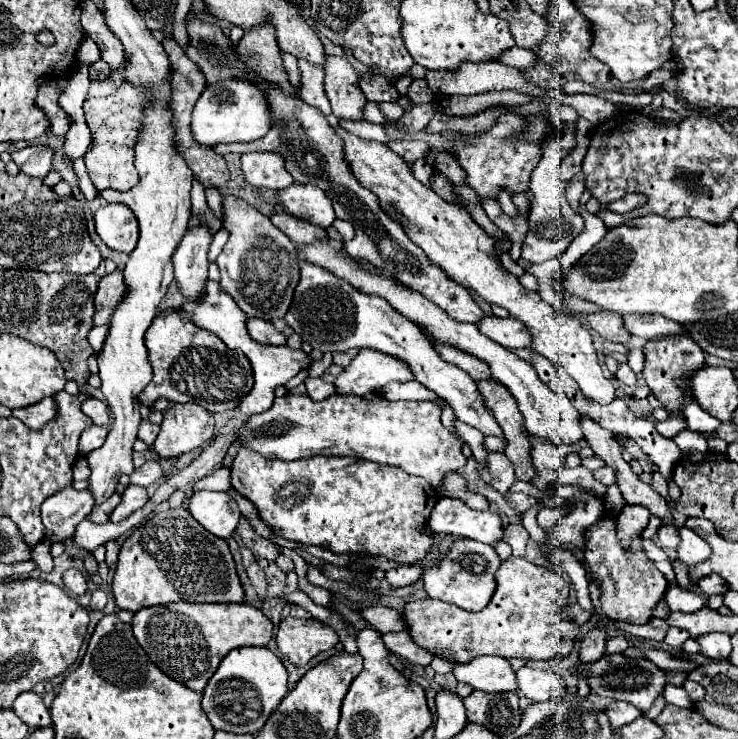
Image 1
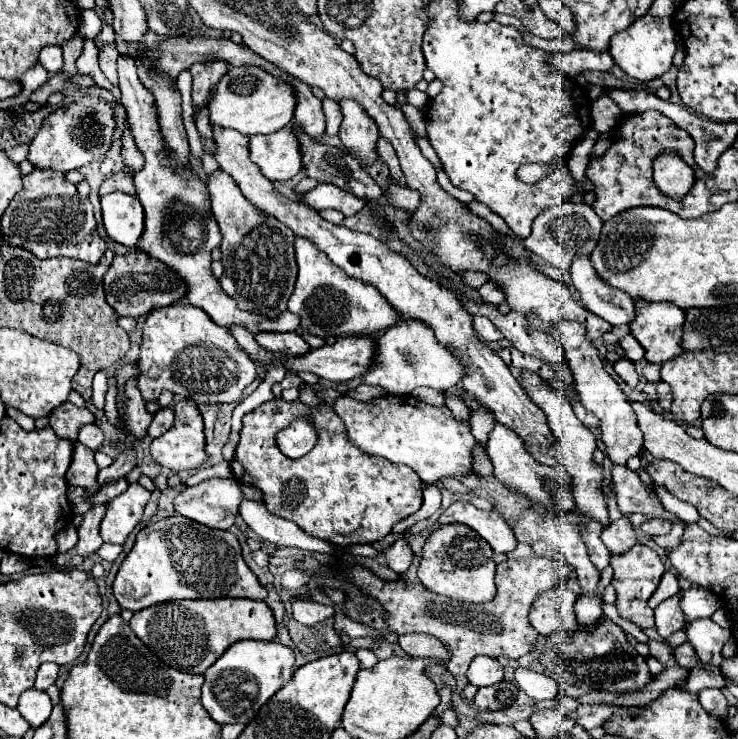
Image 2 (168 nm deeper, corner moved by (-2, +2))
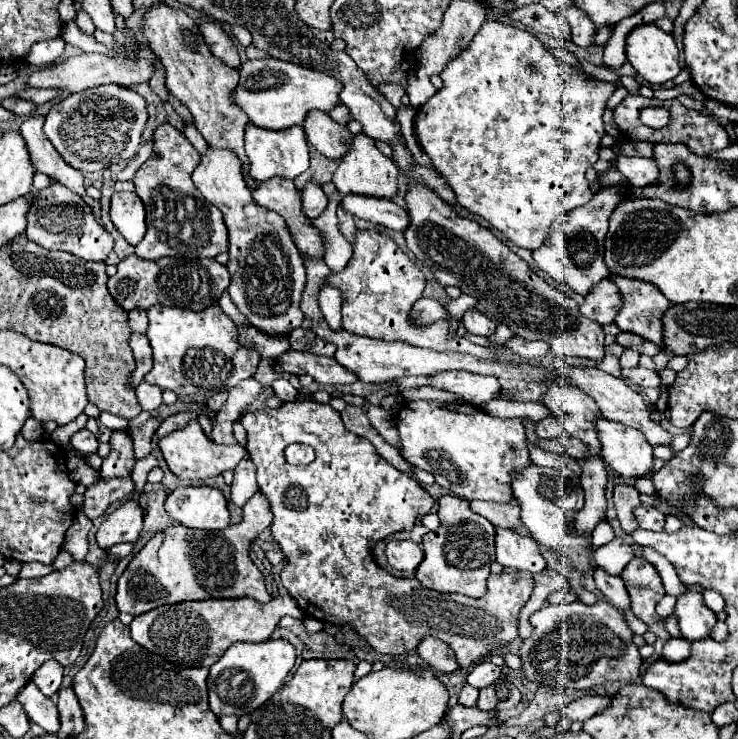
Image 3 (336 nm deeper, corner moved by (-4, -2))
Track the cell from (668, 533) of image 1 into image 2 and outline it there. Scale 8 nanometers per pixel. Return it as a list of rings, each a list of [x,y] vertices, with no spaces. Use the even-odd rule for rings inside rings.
[[[649,520],[647,524],[641,524],[641,530],[649,536],[659,536],[659,534],[669,534],[671,524],[667,520]]]

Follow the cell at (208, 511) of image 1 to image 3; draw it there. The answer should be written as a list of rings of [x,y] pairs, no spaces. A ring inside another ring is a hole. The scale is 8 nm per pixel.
[[[215,486],[177,488],[167,496],[165,510],[187,528],[223,530],[229,526],[227,498]]]

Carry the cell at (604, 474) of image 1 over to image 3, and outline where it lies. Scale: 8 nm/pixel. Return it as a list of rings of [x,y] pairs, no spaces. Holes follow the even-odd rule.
[[[603,520],[603,522],[599,522],[599,524],[595,526],[593,536],[591,536],[591,542],[593,542],[593,546],[603,546],[603,544],[611,542],[613,538],[615,538],[615,532],[613,532],[611,524],[607,524],[607,522]]]

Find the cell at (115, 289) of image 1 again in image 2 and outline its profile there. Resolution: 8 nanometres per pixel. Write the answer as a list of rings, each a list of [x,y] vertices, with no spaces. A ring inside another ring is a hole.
[[[129,252],[125,256],[115,256],[107,274],[105,274],[105,298],[113,306],[117,316],[143,316],[159,306],[169,306],[179,302],[187,292],[185,282],[161,264],[157,258],[151,258],[141,252]]]

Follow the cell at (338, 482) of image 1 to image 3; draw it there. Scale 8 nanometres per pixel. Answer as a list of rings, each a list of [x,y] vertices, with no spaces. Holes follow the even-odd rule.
[[[293,400],[285,402],[281,408],[263,408],[249,412],[241,418],[247,430],[247,452],[257,466],[259,490],[267,496],[273,512],[271,532],[281,546],[287,564],[281,570],[281,582],[289,594],[297,600],[305,616],[329,622],[333,626],[351,626],[353,632],[373,646],[379,654],[401,656],[409,654],[427,636],[435,636],[449,644],[455,652],[461,668],[469,668],[473,662],[483,660],[489,652],[505,646],[517,638],[519,610],[529,600],[533,590],[533,580],[529,572],[509,572],[491,574],[487,594],[483,598],[469,598],[463,594],[441,594],[423,588],[417,578],[395,578],[387,570],[373,562],[373,544],[391,536],[399,530],[411,530],[417,516],[425,516],[433,498],[407,474],[391,466],[383,456],[377,454],[375,446],[349,430],[345,430],[341,416],[329,404],[319,404],[315,400]],[[303,442],[315,448],[317,458],[309,466],[291,466],[285,460],[283,450],[287,444]]]

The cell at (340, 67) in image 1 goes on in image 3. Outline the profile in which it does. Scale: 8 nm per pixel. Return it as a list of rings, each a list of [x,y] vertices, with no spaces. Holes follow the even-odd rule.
[[[357,134],[357,136],[353,136],[349,154],[341,160],[339,168],[333,174],[333,184],[337,186],[337,190],[343,196],[345,194],[361,194],[361,196],[373,196],[373,198],[387,198],[389,200],[397,194],[397,176],[399,176],[397,164],[389,156],[383,156],[375,148],[375,142],[369,136]]]

